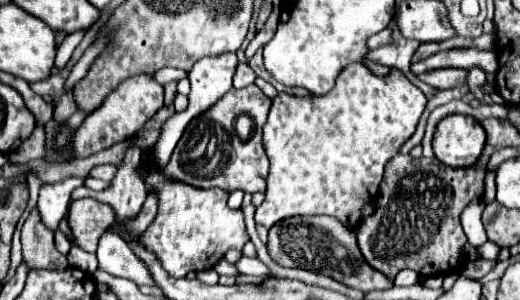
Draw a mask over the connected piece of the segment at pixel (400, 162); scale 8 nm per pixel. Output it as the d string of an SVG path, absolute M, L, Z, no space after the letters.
M400 153L398 157L392 157L386 163L386 171L378 187L376 211L370 217L362 219L356 227L358 245L366 261L374 265L374 269L386 273L386 277L390 279L394 279L396 273L406 267L418 271L422 277L458 271L462 267L460 249L466 243L466 235L460 225L460 213L472 199L484 195L484 177L486 177L488 159L490 153L482 153L472 167L452 169L448 165L442 165L438 159L426 159L426 157L414 159L410 155L400 155Z

